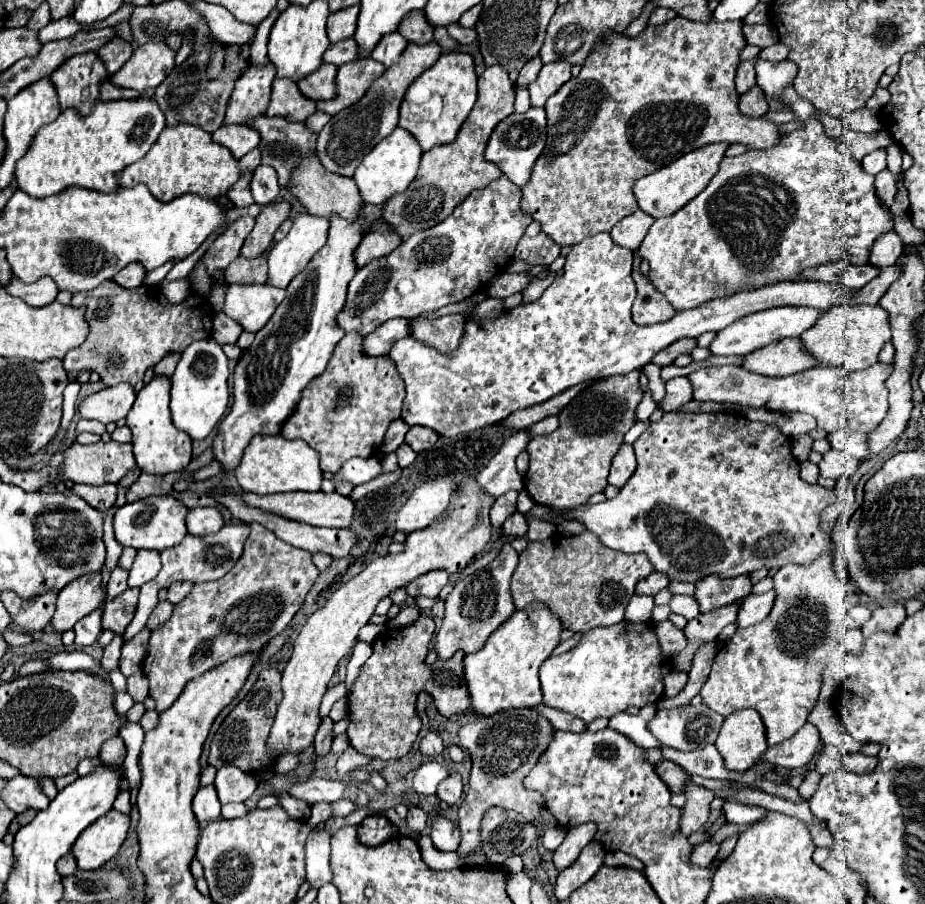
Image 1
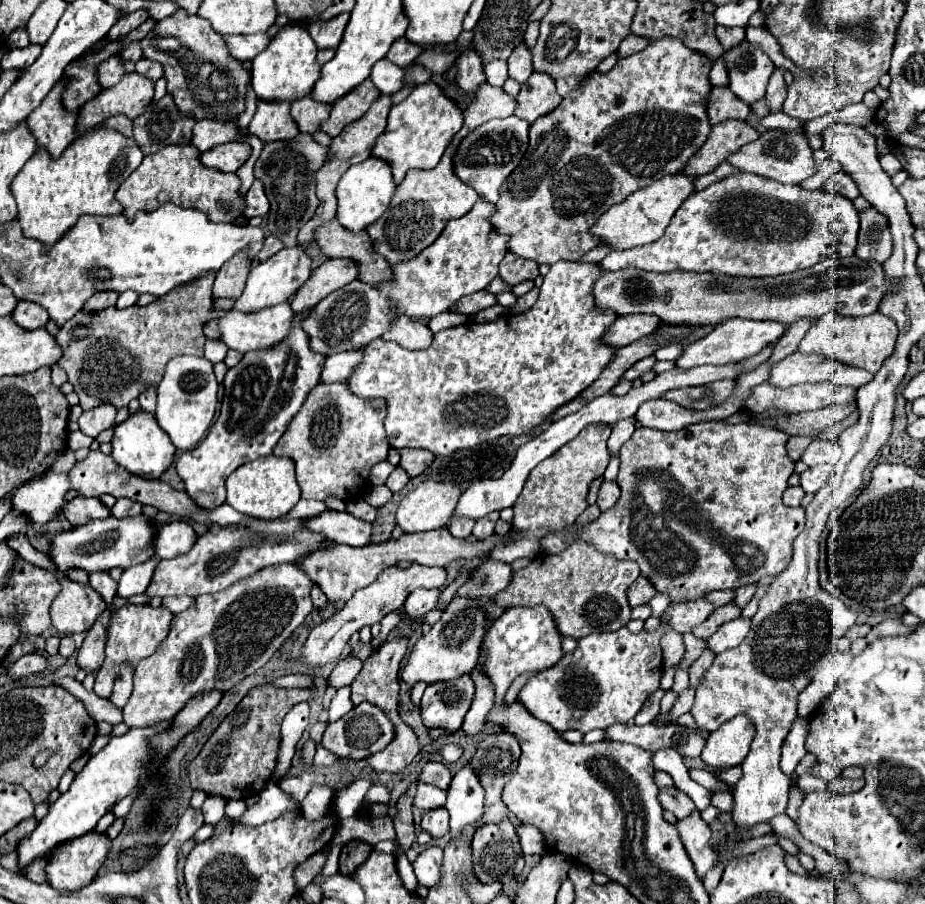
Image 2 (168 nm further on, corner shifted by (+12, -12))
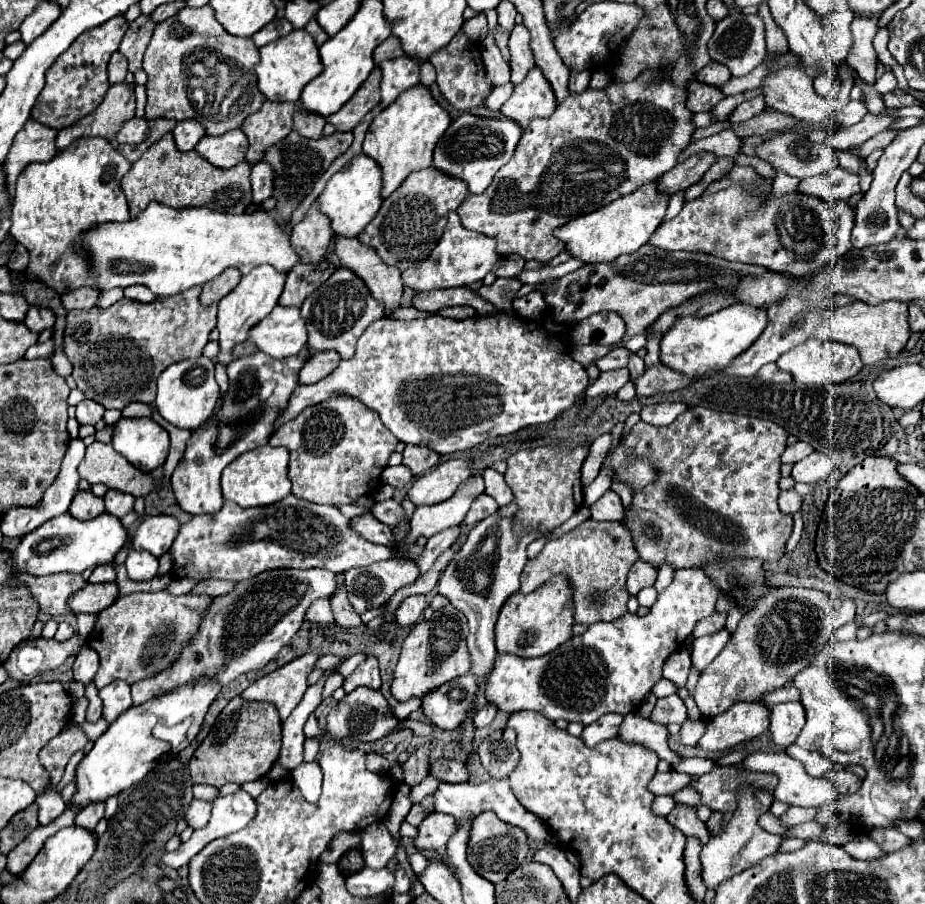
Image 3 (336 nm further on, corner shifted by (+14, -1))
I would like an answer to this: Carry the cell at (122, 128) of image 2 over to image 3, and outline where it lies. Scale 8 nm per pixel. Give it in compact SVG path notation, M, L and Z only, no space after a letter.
M132 118L132 120L126 120L126 124L122 124L116 140L128 142L128 144L140 144L146 138L146 132L148 132L146 120L144 118Z

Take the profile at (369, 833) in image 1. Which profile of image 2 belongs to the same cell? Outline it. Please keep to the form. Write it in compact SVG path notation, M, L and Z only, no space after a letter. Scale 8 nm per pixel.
M352 841L342 847L340 853L340 875L352 875L372 853L372 847L362 841Z

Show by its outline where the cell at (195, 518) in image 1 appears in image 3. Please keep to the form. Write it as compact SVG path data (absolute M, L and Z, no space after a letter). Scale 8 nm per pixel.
M168 514L150 516L138 526L130 544L136 550L148 550L154 556L162 556L170 550L172 542L176 540L178 528L180 522L174 516Z

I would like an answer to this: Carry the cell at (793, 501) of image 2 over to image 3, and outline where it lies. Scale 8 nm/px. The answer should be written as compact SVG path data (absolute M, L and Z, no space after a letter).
M790 488L790 490L780 492L778 504L780 504L780 510L782 510L782 512L786 512L786 514L796 514L798 508L800 508L800 504L802 504L802 498L800 498L800 494L798 494L794 488Z

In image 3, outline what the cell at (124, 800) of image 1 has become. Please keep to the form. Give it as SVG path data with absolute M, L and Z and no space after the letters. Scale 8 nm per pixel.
M88 804L86 808L82 808L80 812L78 812L78 816L76 816L76 824L78 826L82 826L82 828L90 828L90 830L94 830L96 828L96 824L100 822L104 818L104 804Z

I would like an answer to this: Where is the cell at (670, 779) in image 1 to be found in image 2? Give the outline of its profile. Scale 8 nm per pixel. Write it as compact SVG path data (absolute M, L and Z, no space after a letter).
M666 787L660 789L660 803L666 811L672 811L676 815L676 819L686 819L688 815L692 815L692 811L696 811L696 805L692 803L692 799L678 791L676 787Z

